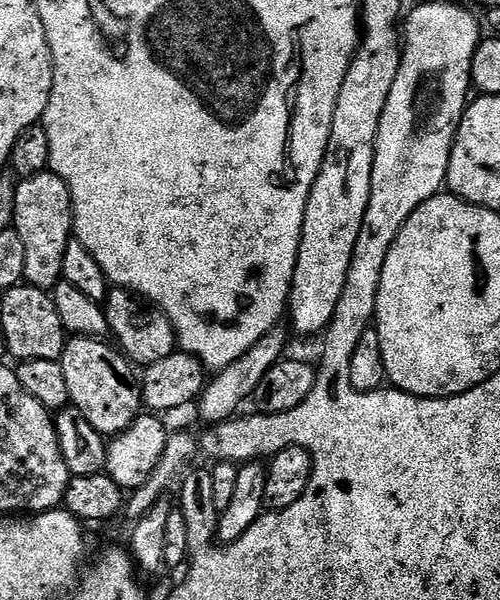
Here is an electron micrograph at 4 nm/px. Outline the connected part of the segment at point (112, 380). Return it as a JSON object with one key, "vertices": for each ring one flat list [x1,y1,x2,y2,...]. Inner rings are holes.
{"vertices":[[71,336,61,357,71,404,85,414,89,426,104,438,122,434,141,415,143,408,143,389,136,369,118,347,107,342,93,336]]}

